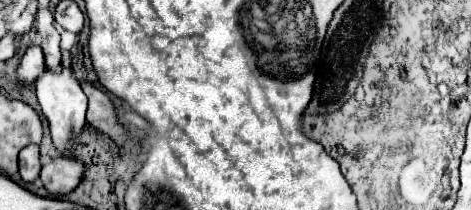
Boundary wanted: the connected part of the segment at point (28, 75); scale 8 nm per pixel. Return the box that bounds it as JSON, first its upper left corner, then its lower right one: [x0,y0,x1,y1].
[17,46,45,84]

